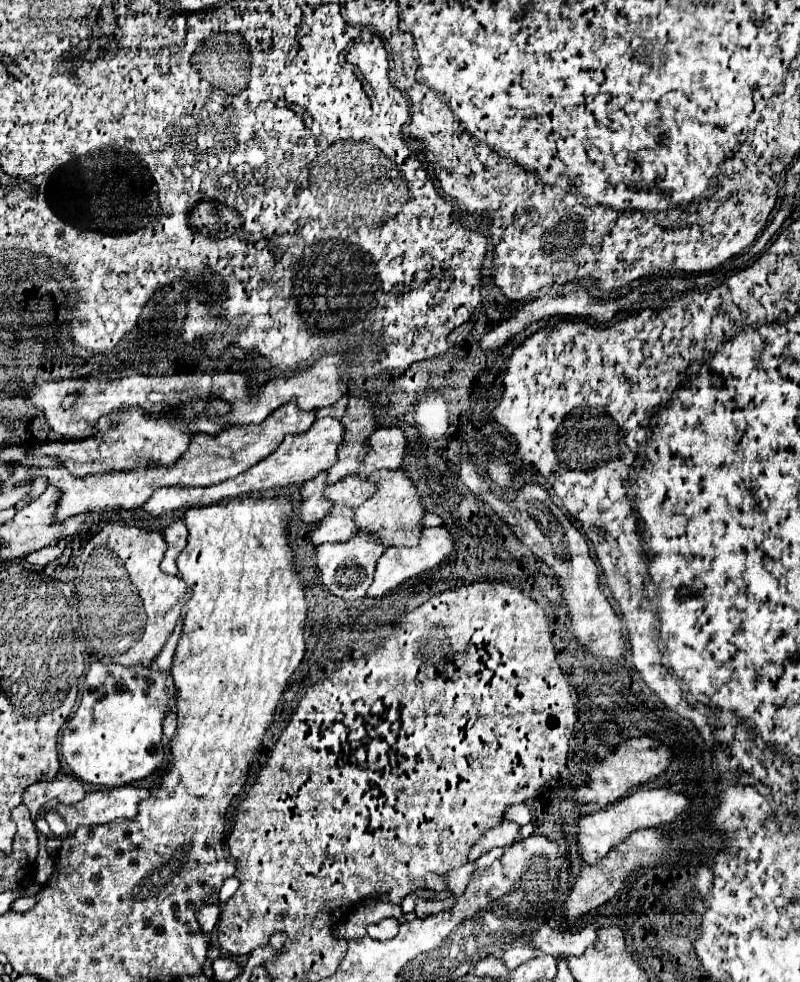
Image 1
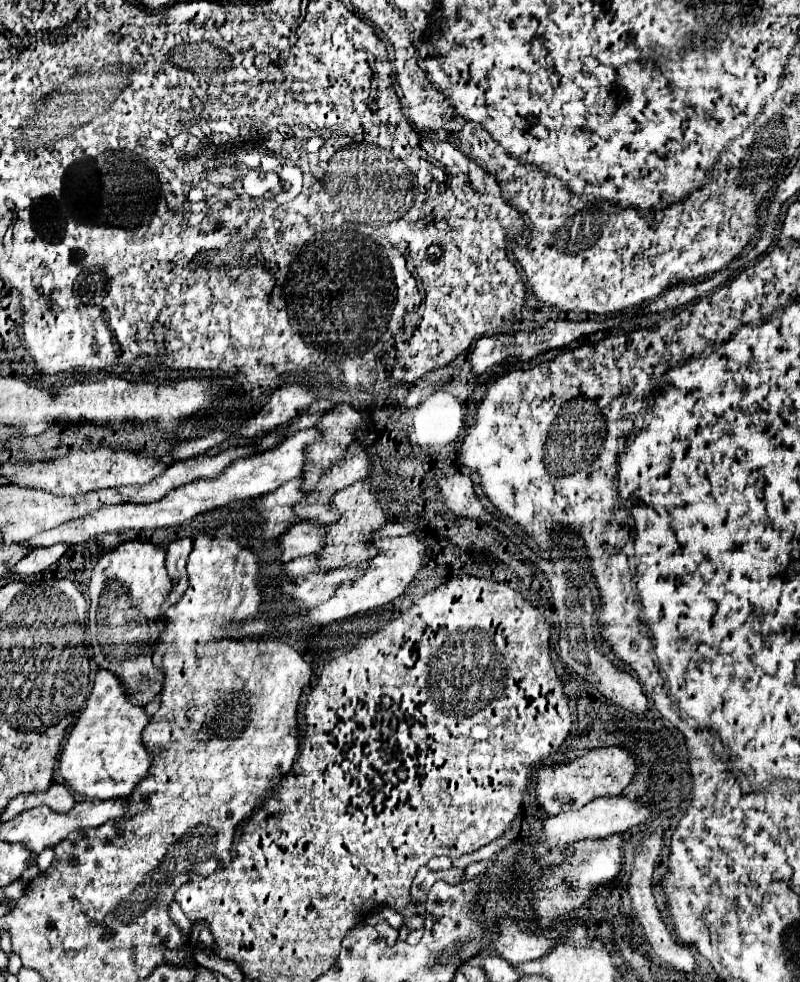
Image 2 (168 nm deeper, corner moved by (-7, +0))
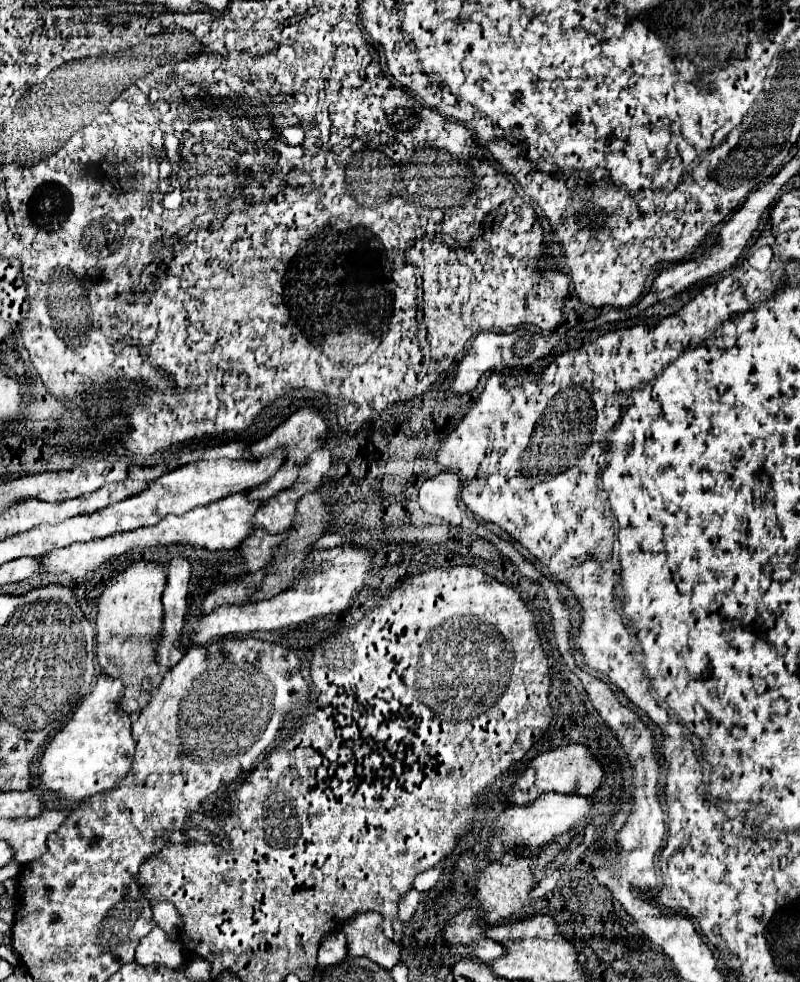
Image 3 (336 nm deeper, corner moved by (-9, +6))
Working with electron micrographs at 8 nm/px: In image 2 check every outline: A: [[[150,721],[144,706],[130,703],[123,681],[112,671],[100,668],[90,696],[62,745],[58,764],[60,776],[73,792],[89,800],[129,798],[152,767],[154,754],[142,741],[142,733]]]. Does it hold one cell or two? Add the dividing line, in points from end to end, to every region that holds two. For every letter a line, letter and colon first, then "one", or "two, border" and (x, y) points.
A: one

